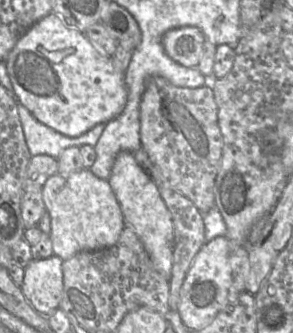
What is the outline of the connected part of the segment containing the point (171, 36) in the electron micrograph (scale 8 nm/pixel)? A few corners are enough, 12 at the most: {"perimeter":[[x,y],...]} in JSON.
{"perimeter":[[197,27],[162,36],[165,53],[188,68],[198,66],[206,38]]}

